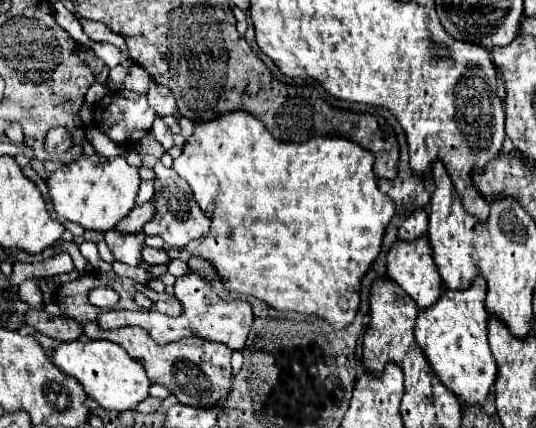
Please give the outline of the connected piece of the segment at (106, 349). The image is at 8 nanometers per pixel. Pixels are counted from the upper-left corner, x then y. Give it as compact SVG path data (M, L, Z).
M82 337L72 343L60 343L54 349L52 361L66 375L74 377L84 387L88 397L94 399L102 409L108 411L136 409L136 405L148 397L150 379L146 377L142 365L138 365L138 361L134 361L120 345L112 341L90 341Z

